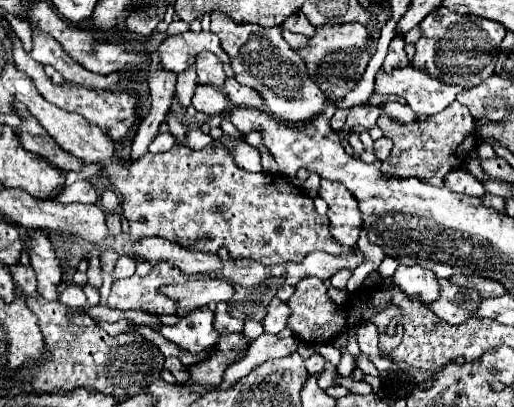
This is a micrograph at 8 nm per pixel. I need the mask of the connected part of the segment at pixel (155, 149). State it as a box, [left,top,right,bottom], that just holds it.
[149,133,175,153]

